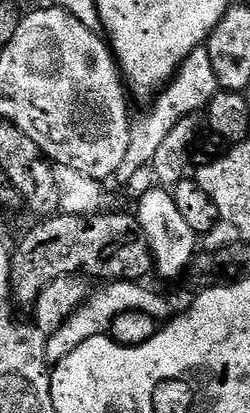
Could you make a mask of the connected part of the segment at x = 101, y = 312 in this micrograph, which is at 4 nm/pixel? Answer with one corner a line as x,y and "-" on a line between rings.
112,281
104,284
104,289
99,289
90,294
77,308
74,308
66,321
55,333
48,336
46,345
46,359
48,365
54,367
59,365
61,359
69,352
75,351
86,339
104,336
112,325
117,315
123,315
125,311
141,311
149,315
157,323
165,323
176,316
177,308
167,297
146,289
146,284
138,281

